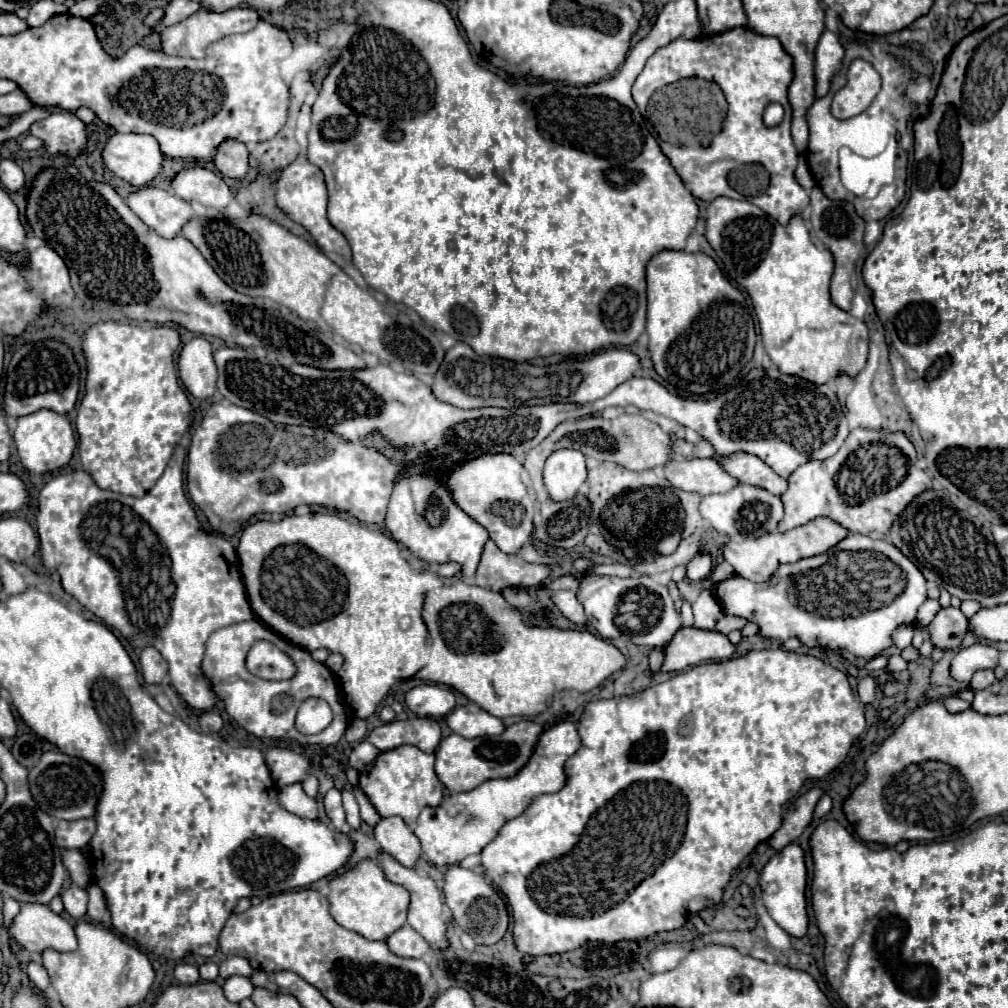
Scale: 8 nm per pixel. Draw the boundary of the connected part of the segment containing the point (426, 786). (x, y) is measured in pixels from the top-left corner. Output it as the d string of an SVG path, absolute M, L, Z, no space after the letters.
M398 746L396 750L380 752L372 766L360 774L360 790L370 798L382 818L400 816L408 826L416 824L416 818L424 806L440 806L444 800L444 786L434 774L434 754L424 754L422 750L416 750L416 746Z

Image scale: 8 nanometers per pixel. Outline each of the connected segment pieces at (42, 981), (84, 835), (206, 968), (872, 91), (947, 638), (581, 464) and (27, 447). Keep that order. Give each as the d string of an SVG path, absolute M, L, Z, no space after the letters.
M28 962L28 966L26 966L26 974L28 974L28 978L32 980L32 984L34 984L38 990L44 992L44 990L50 986L48 972L44 970L42 964L38 964L38 962Z
M82 818L74 822L60 820L56 824L56 844L60 848L84 848L88 846L94 830L96 830L94 818Z
M206 962L200 966L200 978L206 982L214 982L218 978L218 966L214 962Z
M854 60L848 68L846 86L832 100L836 118L852 118L864 112L880 92L880 74L866 60Z
M940 608L934 620L926 628L930 632L930 642L940 650L958 650L966 632L968 620L960 608Z
M558 450L544 466L544 486L554 502L574 498L586 482L584 454L578 450Z
M38 410L34 414L18 418L18 424L14 430L14 442L16 442L22 464L36 474L54 472L62 468L64 464L70 462L76 448L76 438L74 438L70 420L64 414L56 414L52 410Z

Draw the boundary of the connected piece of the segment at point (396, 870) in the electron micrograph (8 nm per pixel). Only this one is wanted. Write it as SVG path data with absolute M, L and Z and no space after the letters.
M380 850L380 854L378 854L378 864L380 864L380 868L384 870L384 876L386 876L390 882L400 884L400 886L404 886L404 888L410 892L408 924L410 924L418 934L422 934L424 940L426 940L432 948L446 948L446 946L448 946L448 942L446 942L446 922L440 918L444 904L442 904L440 892L436 890L434 880L428 878L428 876L420 876L420 874L418 874L416 870L412 870L412 868L402 866L396 858L392 858L392 856L390 856L388 852L384 852L384 850Z

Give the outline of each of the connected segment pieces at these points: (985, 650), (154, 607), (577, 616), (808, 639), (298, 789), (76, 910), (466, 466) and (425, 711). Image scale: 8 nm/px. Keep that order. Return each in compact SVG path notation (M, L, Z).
M986 644L962 648L952 660L952 676L960 682L970 682L976 670L994 670L998 666L998 656L1000 652L994 646Z
M176 446L164 474L160 476L160 480L154 484L154 488L150 492L146 492L146 496L142 498L134 498L134 496L124 496L118 492L110 492L110 490L102 490L96 486L96 482L92 480L92 476L84 470L74 470L74 472L62 473L50 480L38 494L36 500L36 508L38 508L38 516L36 516L36 528L38 528L38 536L40 536L40 558L46 570L54 570L60 576L60 584L62 588L72 594L84 608L88 608L96 618L100 618L104 624L108 624L110 628L116 628L126 640L132 636L132 646L134 648L144 648L144 646L154 646L164 660L170 666L170 678L172 678L172 686L174 690L192 706L198 710L212 710L218 702L218 696L212 690L210 680L206 678L206 674L202 672L202 658L204 658L204 650L206 650L206 640L208 636L224 626L232 626L244 620L252 620L254 612L248 604L246 592L244 592L244 584L242 584L242 576L238 570L238 562L236 562L236 550L234 546L220 534L212 534L202 530L202 522L198 520L190 500L184 494L184 458L186 458L186 448L184 446Z
M560 590L560 592L548 592L550 598L554 600L556 608L568 618L572 620L574 624L578 626L586 626L586 614L584 614L584 608L582 604L576 600L576 594L570 592L570 590Z
M848 534L848 538L840 540L824 554L782 564L766 582L748 582L734 574L716 586L716 596L726 614L758 624L758 634L762 638L784 642L794 636L806 648L848 650L854 656L870 660L884 648L892 646L890 634L896 626L914 622L916 610L926 600L926 578L904 554L900 554L900 550L896 550L896 546L892 546L892 542L874 540L864 534Z
M296 782L296 784L288 784L280 790L278 794L278 800L280 804L296 814L296 816L302 816L302 818L310 818L310 820L316 820L318 818L318 802L310 796L306 796L304 788L302 788L302 782Z
M70 886L68 890L62 892L62 902L64 902L64 910L74 916L74 918L84 918L86 916L86 902L88 902L88 894L84 888L78 886Z
M482 454L468 462L460 462L456 470L440 470L438 478L444 478L444 486L452 490L452 500L470 518L482 524L496 546L506 554L516 554L526 540L530 540L534 530L534 506L526 494L520 480L522 464L510 454Z
M420 684L406 692L406 706L418 716L430 716L430 718L446 716L454 708L454 704L456 704L454 692L450 688L440 688L438 684Z

